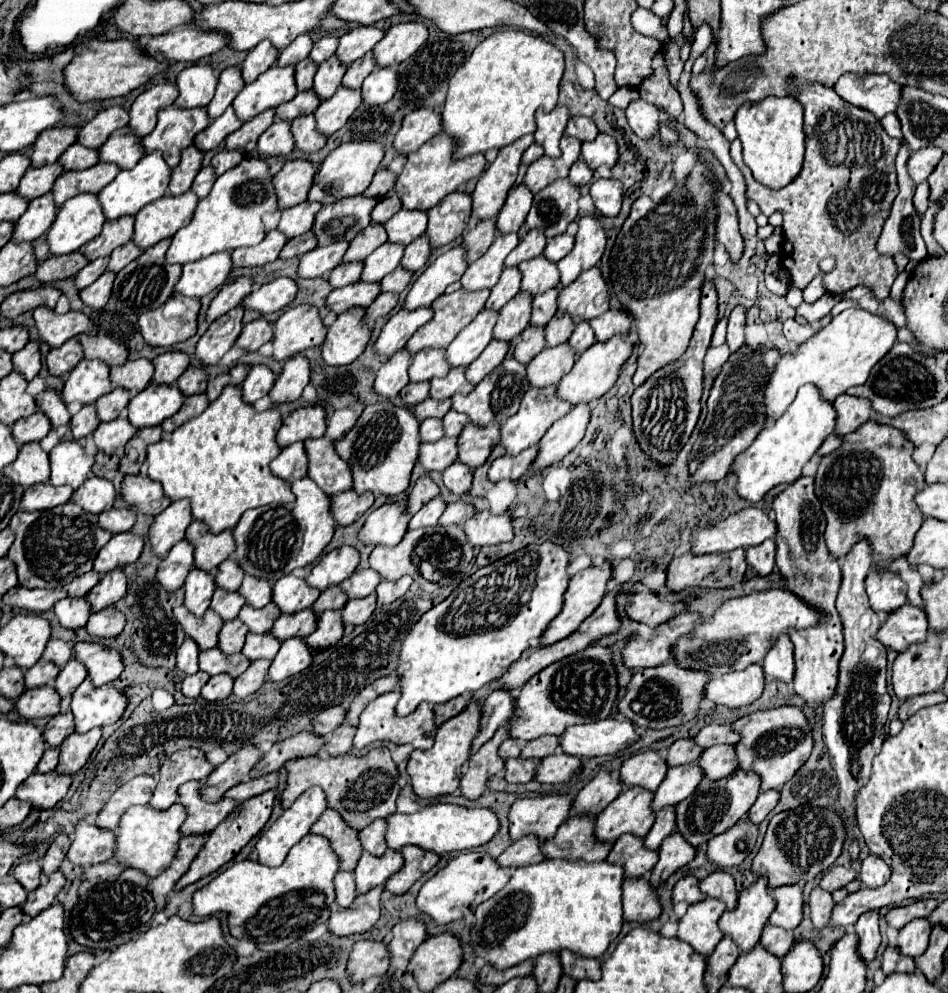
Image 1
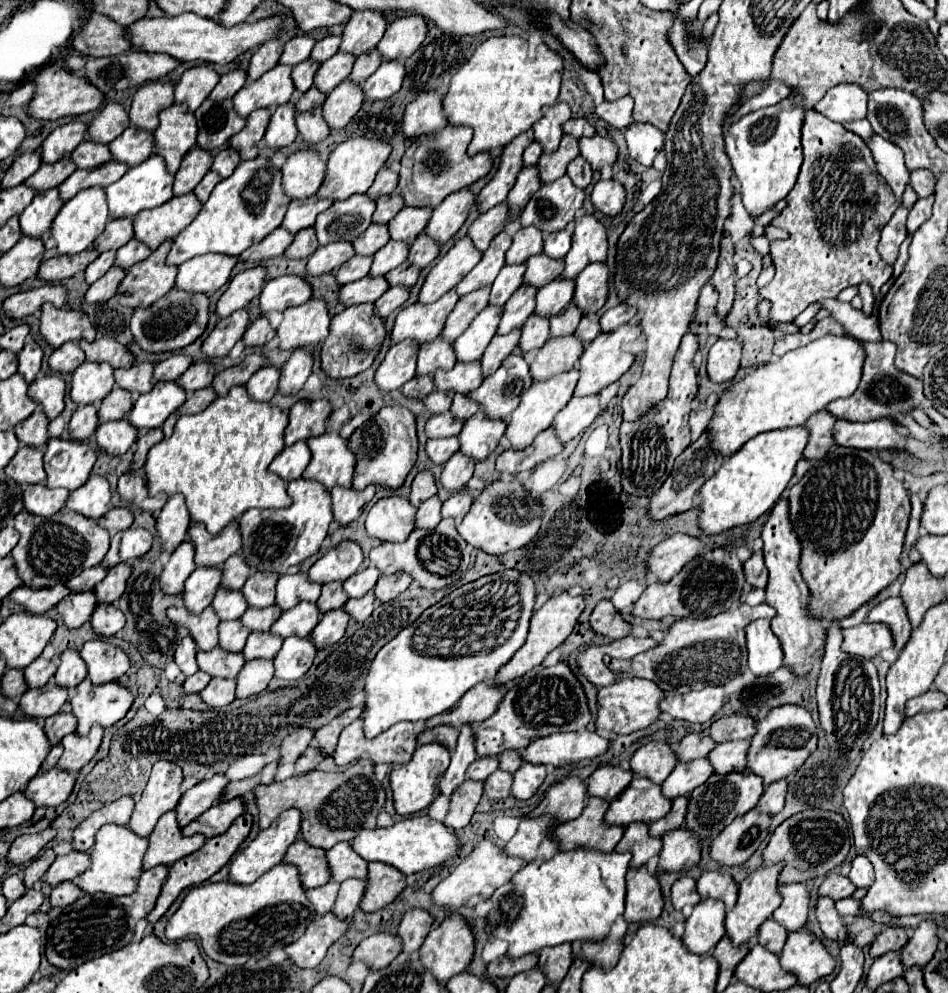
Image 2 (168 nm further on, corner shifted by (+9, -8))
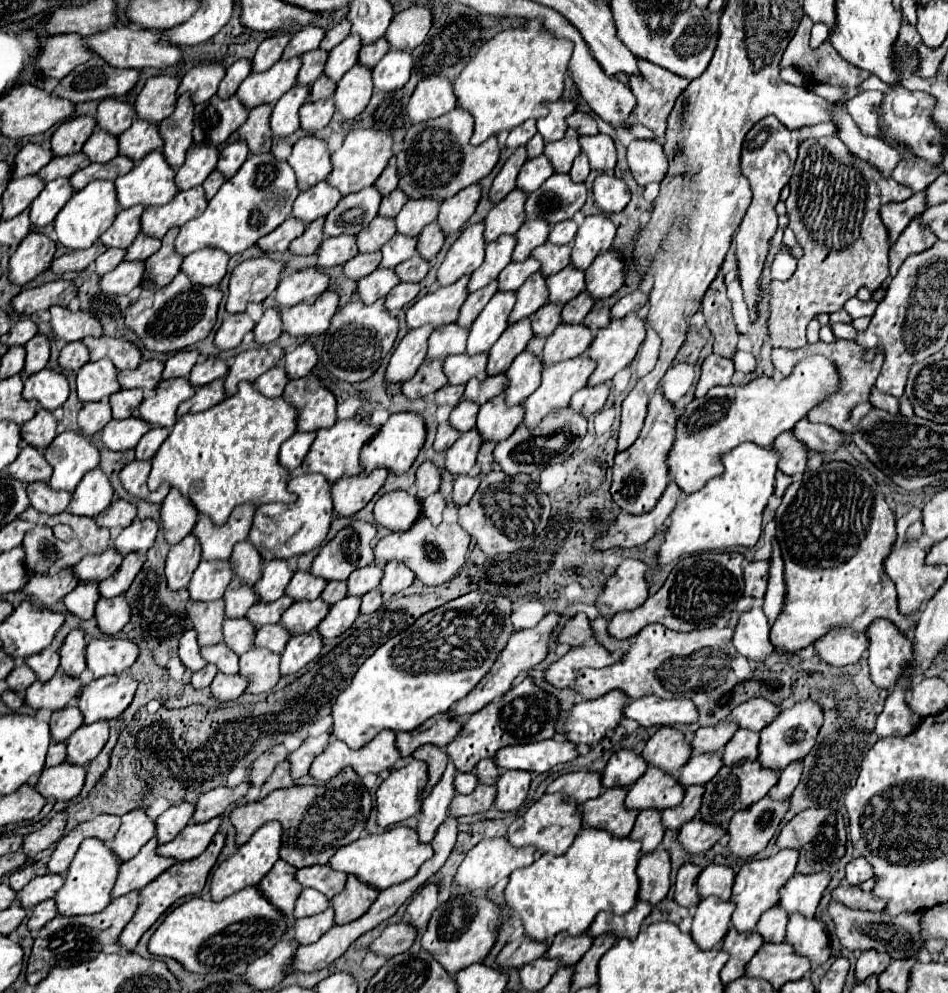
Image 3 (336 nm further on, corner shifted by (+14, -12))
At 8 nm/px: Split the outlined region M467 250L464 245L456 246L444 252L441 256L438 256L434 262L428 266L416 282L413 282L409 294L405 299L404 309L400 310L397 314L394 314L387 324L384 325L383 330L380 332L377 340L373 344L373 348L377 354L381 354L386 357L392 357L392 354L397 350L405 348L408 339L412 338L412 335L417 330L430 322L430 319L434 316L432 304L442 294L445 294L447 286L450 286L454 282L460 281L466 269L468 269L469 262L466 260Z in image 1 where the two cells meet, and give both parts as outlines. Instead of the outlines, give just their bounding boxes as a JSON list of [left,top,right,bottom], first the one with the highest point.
[[403,245,469,310],[373,305,433,357]]

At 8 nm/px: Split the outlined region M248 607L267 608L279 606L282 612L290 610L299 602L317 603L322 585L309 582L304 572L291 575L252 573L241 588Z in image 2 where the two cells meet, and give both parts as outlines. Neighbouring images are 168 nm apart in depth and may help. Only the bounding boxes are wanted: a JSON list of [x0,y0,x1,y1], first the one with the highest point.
[[275,572,322,612],[240,573,279,608]]

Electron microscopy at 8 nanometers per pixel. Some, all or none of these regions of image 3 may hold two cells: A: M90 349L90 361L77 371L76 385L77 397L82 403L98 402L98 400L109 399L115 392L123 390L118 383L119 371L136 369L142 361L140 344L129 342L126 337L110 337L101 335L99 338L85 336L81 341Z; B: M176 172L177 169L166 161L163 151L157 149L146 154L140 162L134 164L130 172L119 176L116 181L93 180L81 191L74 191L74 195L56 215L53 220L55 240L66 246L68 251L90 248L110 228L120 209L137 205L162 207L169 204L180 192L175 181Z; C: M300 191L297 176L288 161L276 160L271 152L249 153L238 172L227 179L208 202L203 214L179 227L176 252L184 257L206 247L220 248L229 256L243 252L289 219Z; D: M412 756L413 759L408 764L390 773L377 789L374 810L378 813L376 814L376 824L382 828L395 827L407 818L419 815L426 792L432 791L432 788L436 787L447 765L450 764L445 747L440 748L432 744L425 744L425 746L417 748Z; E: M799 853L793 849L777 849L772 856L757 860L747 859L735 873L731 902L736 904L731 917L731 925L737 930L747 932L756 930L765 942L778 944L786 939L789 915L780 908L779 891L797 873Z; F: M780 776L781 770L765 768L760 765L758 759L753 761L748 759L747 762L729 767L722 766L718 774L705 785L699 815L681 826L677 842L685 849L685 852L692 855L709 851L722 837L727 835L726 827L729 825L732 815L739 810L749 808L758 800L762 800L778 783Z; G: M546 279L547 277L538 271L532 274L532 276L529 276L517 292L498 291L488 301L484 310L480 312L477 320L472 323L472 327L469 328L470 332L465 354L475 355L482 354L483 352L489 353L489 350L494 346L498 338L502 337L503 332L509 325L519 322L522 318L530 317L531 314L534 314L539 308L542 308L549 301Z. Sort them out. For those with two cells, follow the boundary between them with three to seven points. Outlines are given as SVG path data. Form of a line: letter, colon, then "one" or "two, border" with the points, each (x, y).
A: two, border (90, 361), (103, 357), (108, 358), (118, 371)
B: two, border (114, 181), (116, 199), (121, 208)
C: one
D: two, border (413, 759), (420, 759), (425, 764), (426, 785), (424, 789), (426, 791)
E: two, border (778, 905), (772, 905), (766, 909), (759, 916), (755, 928)
F: two, border (699, 815), (705, 821), (720, 824), (725, 828)
G: two, border (516, 292), (515, 303), (507, 318), (509, 324)

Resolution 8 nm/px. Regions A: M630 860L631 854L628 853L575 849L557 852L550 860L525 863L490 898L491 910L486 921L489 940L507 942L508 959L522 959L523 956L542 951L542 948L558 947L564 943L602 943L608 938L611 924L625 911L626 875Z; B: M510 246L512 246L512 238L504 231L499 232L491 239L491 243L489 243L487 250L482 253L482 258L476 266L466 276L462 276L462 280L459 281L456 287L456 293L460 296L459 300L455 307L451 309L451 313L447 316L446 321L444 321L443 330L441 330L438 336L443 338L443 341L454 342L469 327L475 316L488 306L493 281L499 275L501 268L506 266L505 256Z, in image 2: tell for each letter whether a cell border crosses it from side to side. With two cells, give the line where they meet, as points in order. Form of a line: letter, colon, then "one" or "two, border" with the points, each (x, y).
A: one
B: two, border (490, 287), (479, 287), (460, 296)

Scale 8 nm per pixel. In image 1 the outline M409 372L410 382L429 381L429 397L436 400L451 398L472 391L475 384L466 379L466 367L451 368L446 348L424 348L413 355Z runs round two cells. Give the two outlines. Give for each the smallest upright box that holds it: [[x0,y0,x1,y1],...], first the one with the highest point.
[[409,348,451,382],[429,367,475,400]]

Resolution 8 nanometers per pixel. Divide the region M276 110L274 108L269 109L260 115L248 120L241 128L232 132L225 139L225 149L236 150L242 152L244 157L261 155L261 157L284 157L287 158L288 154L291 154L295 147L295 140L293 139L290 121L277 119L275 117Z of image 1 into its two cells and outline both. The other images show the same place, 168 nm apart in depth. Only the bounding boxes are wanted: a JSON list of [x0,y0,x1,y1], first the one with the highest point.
[[225,109,276,157],[257,118,296,158]]

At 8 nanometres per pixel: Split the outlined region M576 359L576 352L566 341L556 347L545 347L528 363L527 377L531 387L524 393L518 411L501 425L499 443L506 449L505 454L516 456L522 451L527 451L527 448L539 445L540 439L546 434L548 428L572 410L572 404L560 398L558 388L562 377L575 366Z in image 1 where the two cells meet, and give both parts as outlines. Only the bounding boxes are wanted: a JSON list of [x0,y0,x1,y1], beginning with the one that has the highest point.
[[527,341,577,387],[499,383,572,456]]

